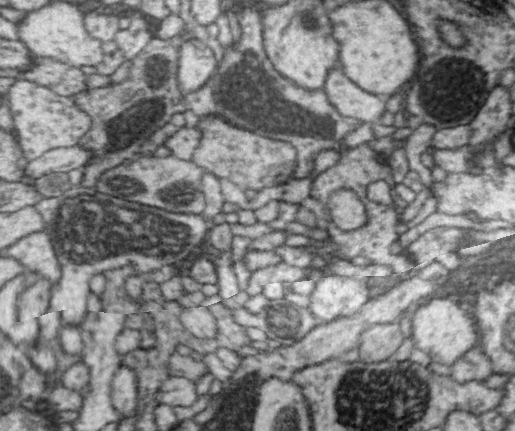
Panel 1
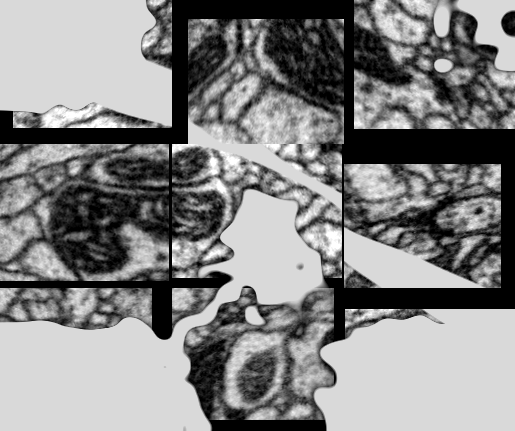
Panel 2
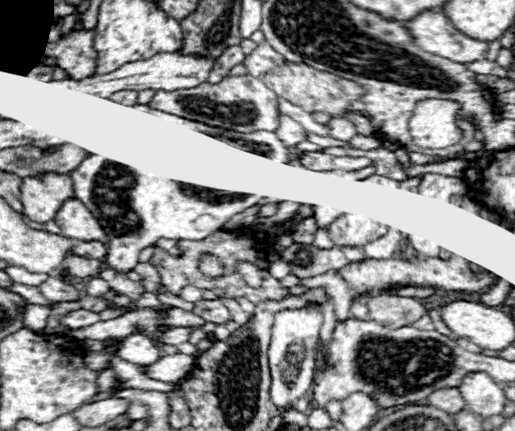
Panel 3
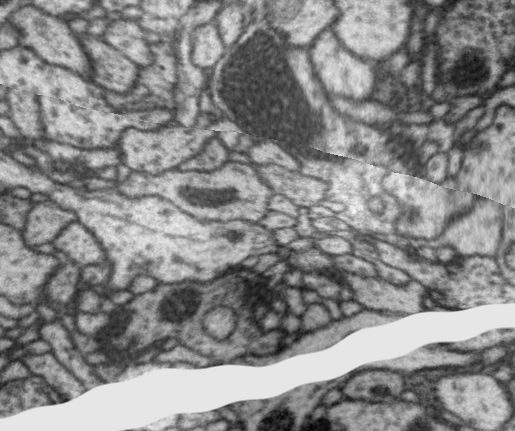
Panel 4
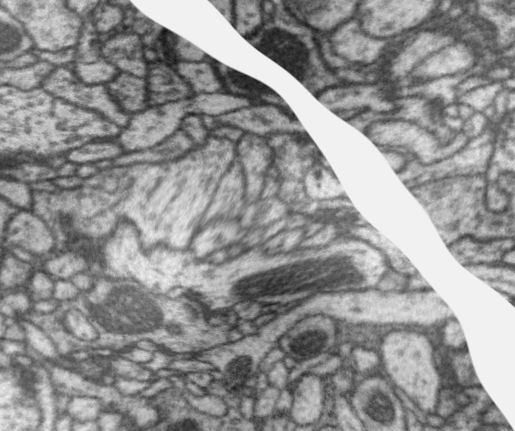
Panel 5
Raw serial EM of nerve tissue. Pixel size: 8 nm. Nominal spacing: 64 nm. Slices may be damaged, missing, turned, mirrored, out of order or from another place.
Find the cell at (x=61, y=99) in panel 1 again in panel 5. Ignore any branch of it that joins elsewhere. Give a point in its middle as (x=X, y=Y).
(x=30, y=122)

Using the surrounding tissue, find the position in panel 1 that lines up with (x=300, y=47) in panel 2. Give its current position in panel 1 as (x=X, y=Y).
(x=242, y=97)

